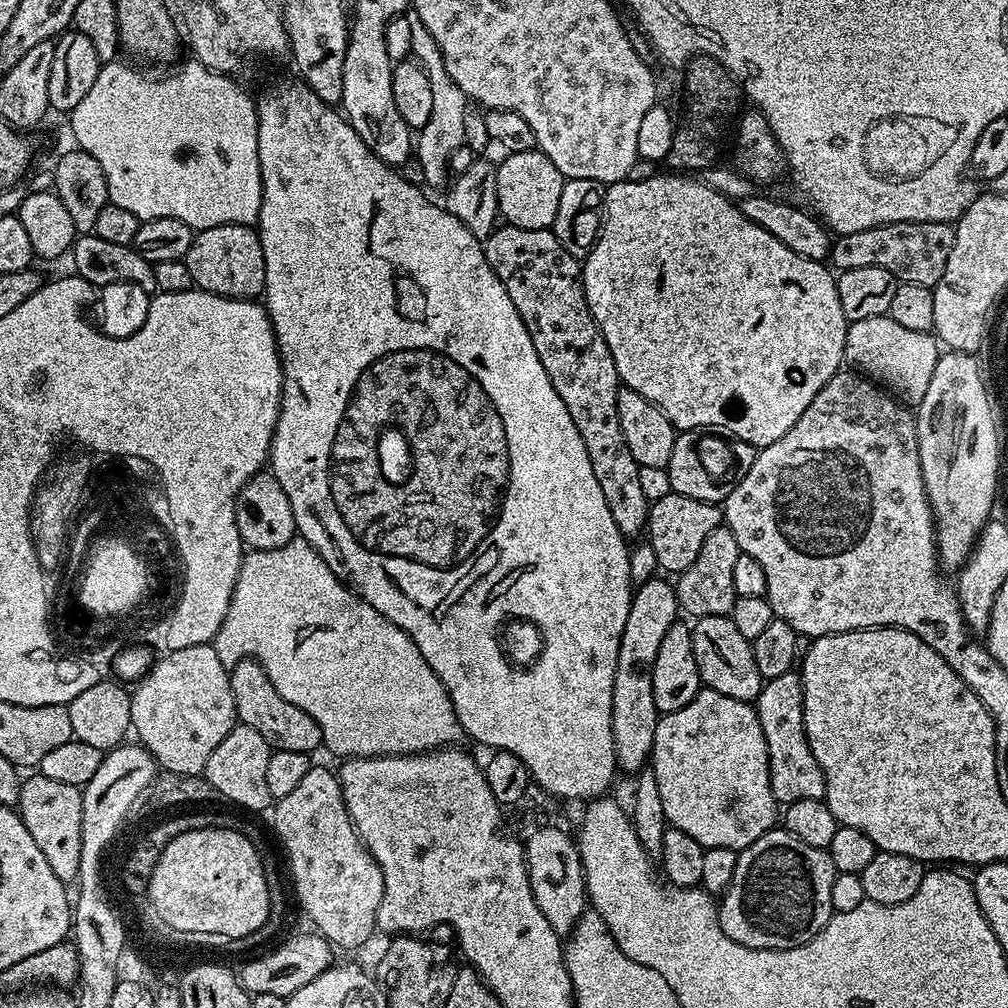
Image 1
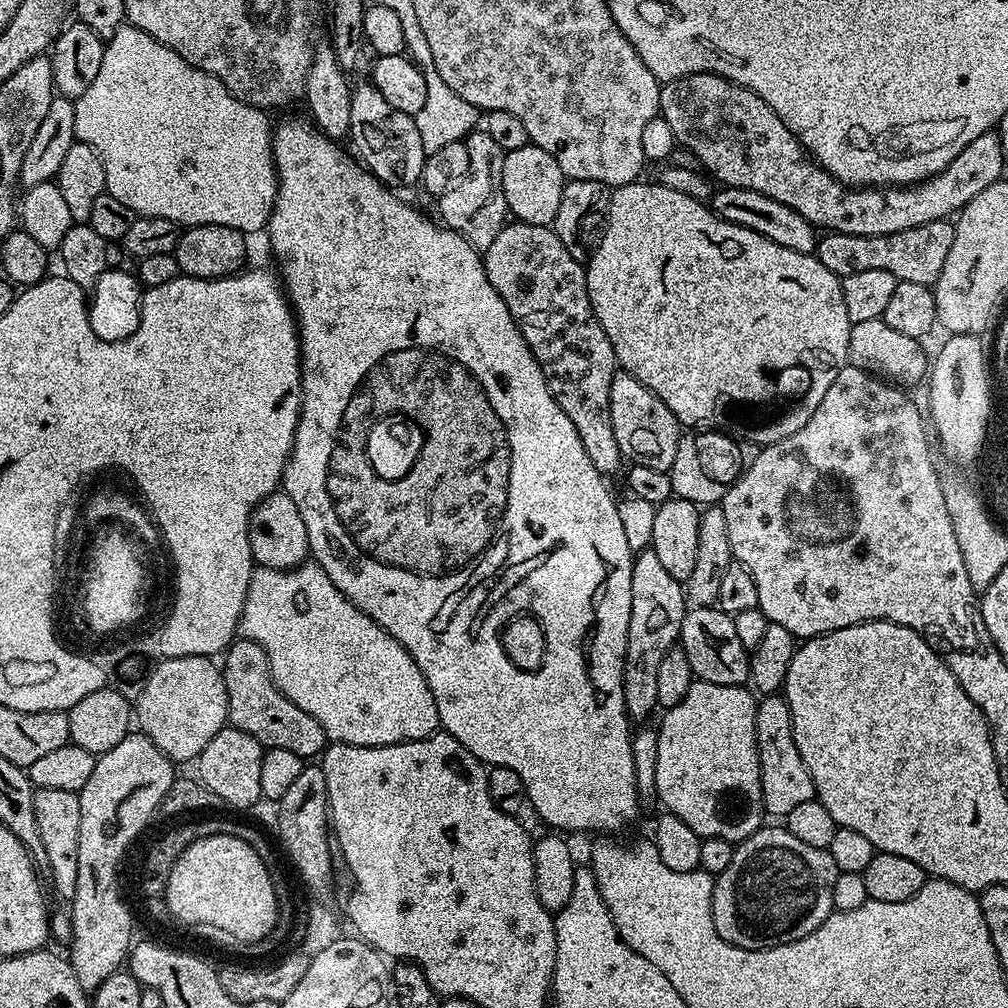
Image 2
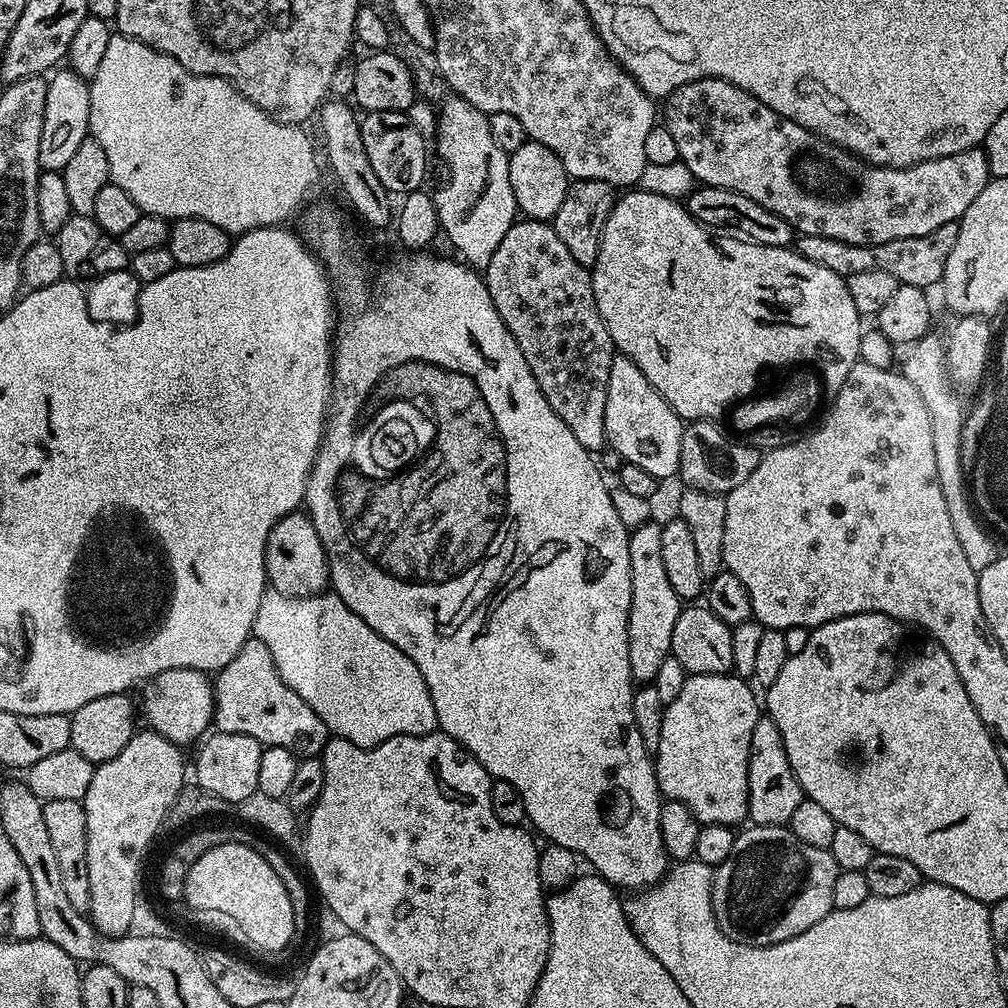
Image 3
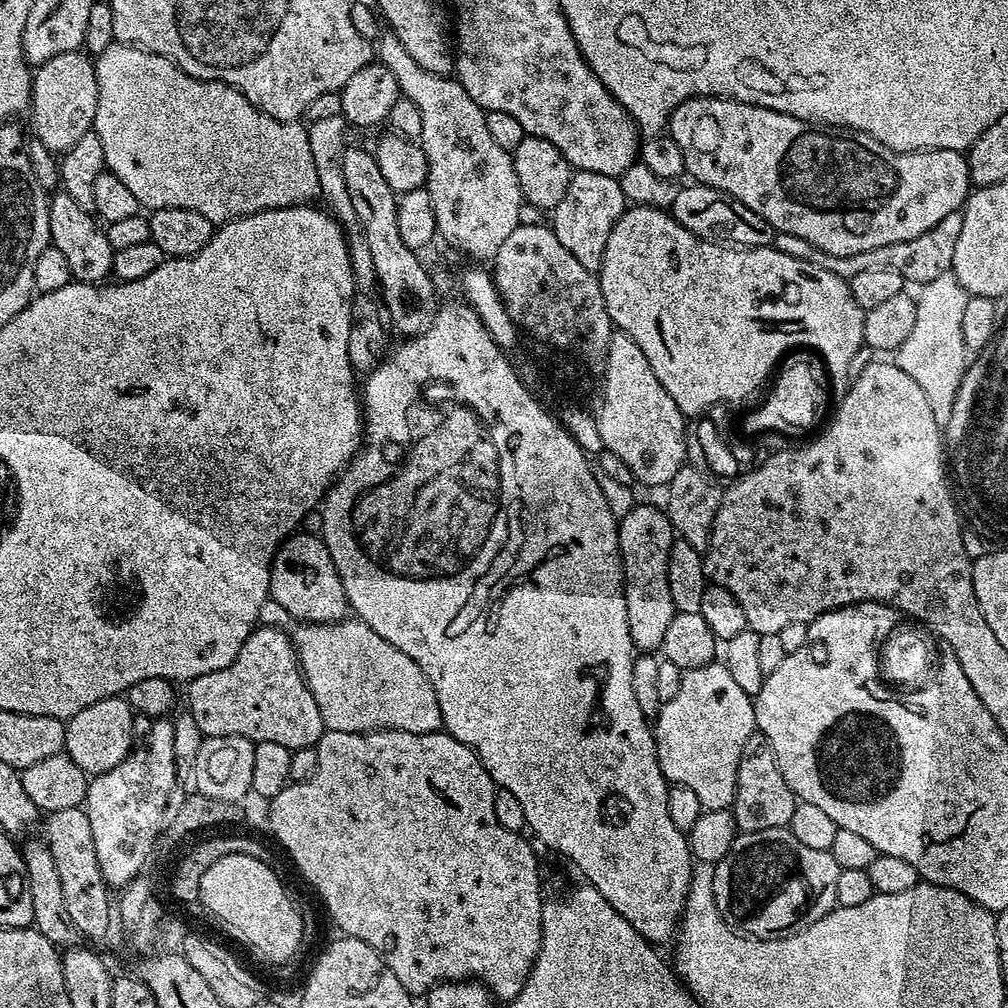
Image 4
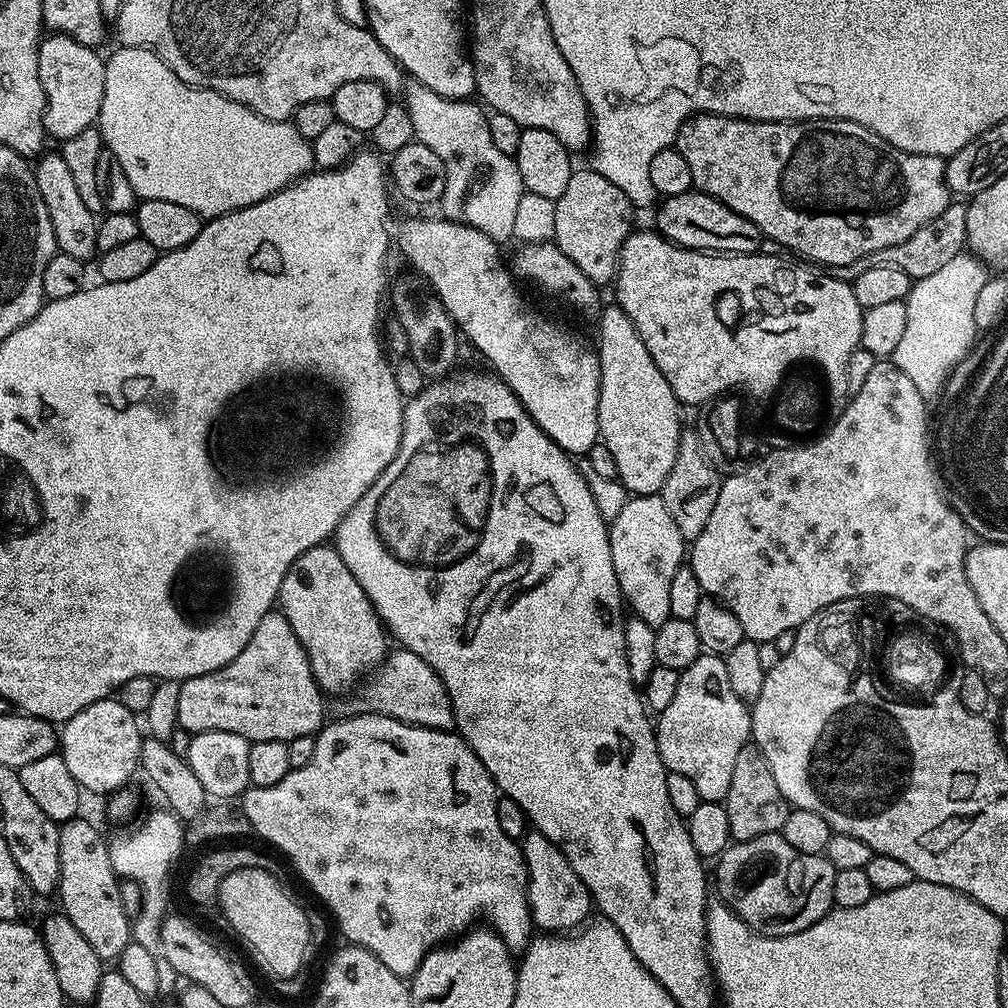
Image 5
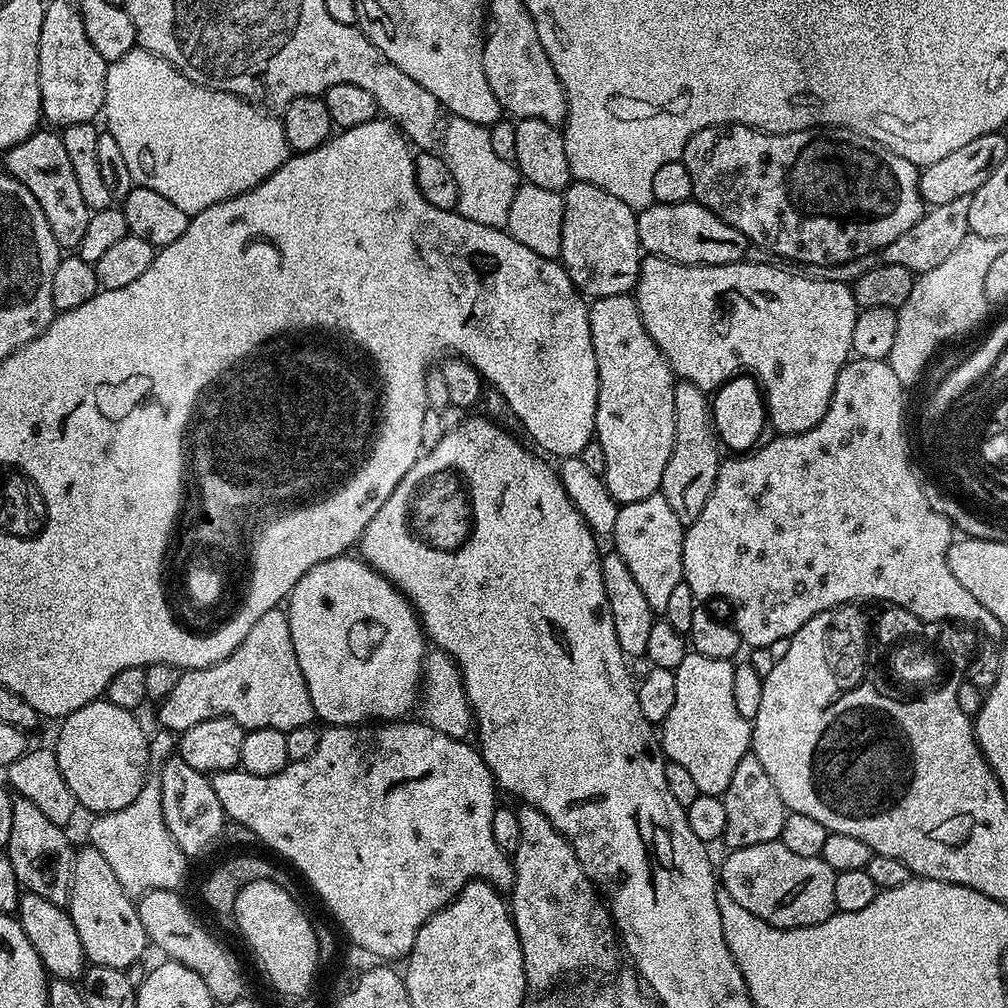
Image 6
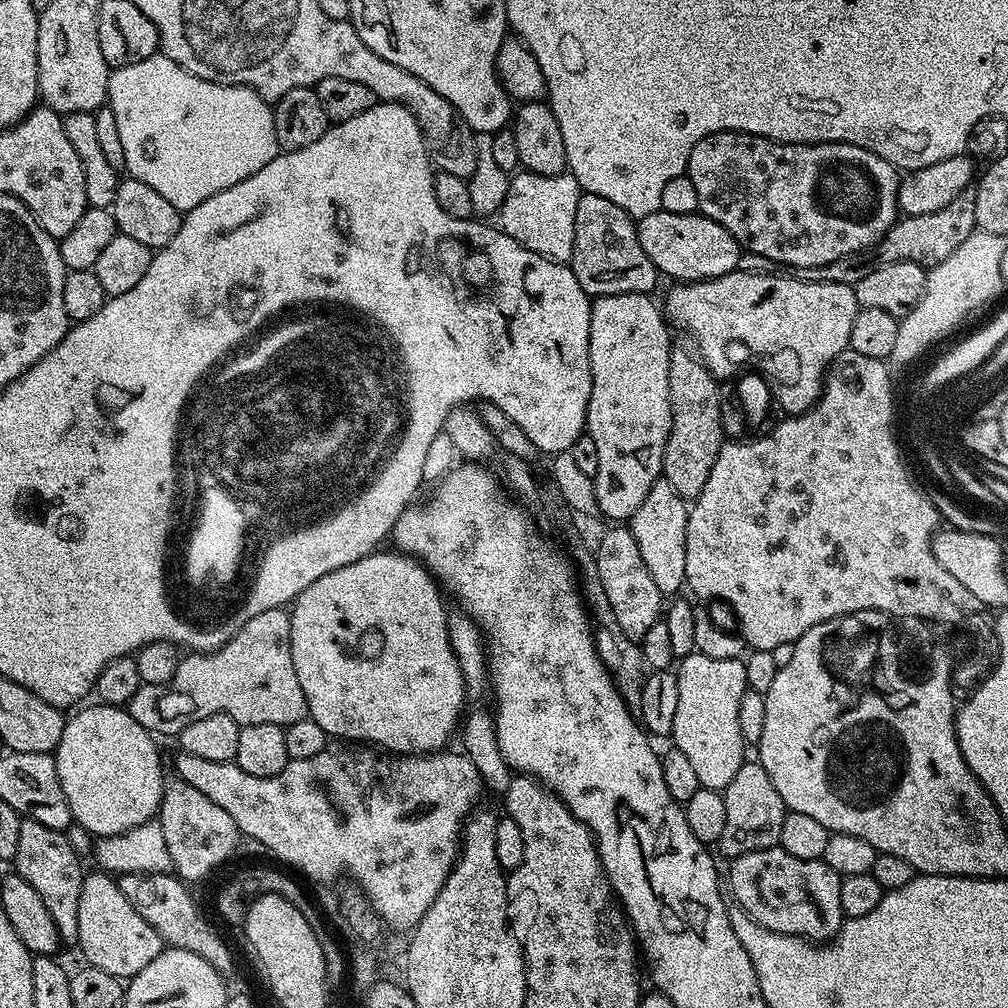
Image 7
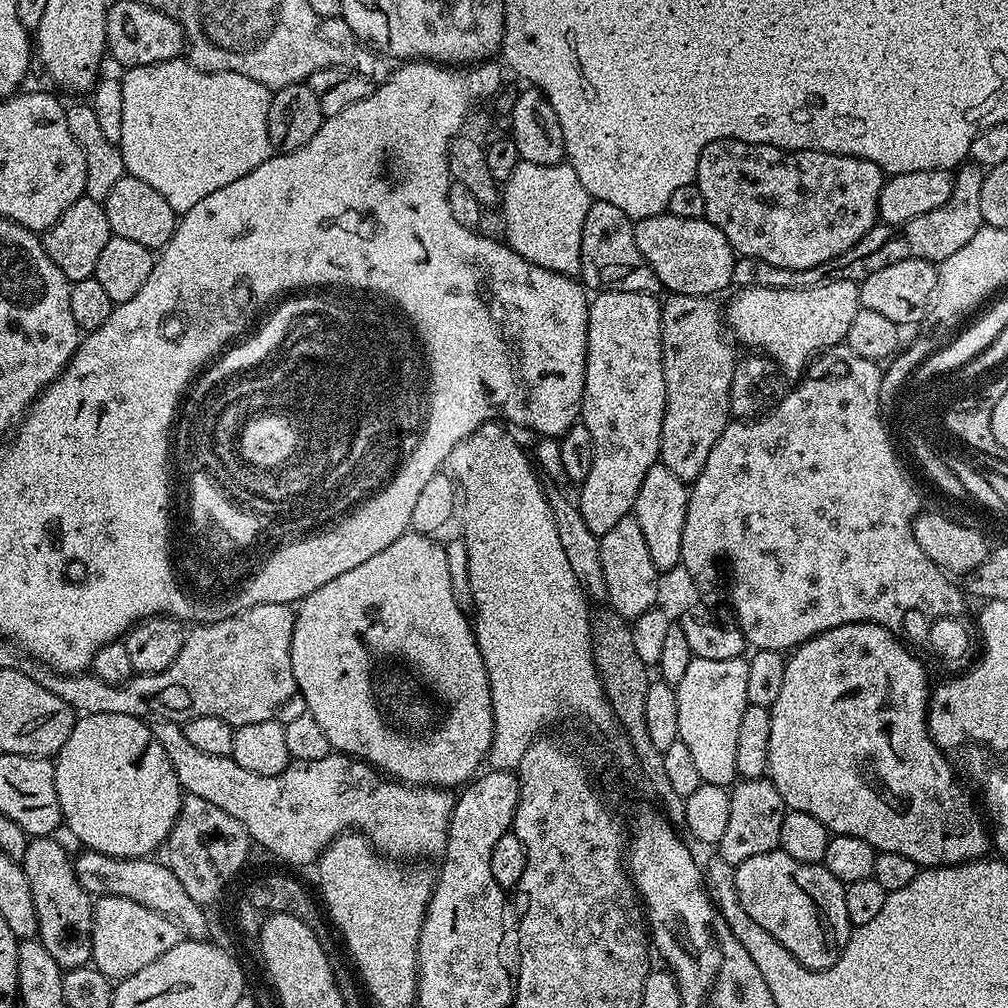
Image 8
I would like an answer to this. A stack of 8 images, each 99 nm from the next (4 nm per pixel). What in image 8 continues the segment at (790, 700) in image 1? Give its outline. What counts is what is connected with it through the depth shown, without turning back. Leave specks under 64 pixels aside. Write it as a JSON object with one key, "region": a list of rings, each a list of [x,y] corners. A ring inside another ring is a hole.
{"region":[[[741,779],[730,788],[730,822],[722,833],[718,845],[718,855],[733,866],[754,858],[754,854],[774,852],[780,846],[782,818],[785,814],[782,794],[772,784],[771,779]]]}

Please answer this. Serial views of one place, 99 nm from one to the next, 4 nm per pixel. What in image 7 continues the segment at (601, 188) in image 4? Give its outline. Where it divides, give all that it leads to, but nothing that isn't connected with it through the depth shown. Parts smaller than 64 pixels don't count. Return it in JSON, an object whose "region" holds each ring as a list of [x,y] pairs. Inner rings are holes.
{"region":[[[584,192],[578,198],[578,210],[574,214],[574,250],[570,267],[574,278],[578,278],[578,286],[590,298],[609,296],[610,294],[630,294],[631,292],[651,293],[658,281],[658,273],[654,262],[646,258],[646,250],[642,250],[642,242],[636,233],[637,221],[626,214],[614,202],[607,198],[598,198],[598,194]]]}

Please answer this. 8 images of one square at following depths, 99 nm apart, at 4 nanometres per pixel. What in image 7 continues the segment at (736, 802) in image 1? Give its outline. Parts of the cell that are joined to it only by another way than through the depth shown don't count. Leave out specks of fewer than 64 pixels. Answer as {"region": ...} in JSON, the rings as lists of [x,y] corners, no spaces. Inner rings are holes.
{"region":[[[694,651],[679,664],[678,710],[674,714],[671,743],[686,754],[701,788],[723,790],[746,763],[746,745],[738,730],[738,702],[742,702],[742,694],[748,688],[744,661],[706,658]]]}

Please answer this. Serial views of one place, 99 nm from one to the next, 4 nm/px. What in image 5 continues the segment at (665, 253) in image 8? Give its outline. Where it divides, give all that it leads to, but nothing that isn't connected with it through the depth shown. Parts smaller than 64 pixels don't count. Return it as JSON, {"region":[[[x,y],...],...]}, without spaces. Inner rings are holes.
{"region":[[[693,190],[686,194],[665,196],[659,201],[655,212],[655,231],[670,243],[683,248],[697,248],[700,252],[717,254],[752,254],[760,247],[762,237],[758,226],[754,226],[750,218],[742,218],[742,214],[730,210],[721,200],[710,198],[710,194],[705,192]]]}

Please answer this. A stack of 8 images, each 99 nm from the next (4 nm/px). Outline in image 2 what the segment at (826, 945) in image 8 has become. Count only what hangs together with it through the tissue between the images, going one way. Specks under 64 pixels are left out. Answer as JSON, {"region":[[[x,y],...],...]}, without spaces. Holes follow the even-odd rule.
{"region":[[[760,827],[757,832],[750,834],[745,840],[739,841],[733,847],[730,866],[726,866],[726,870],[718,873],[712,886],[712,921],[714,922],[714,930],[723,940],[739,948],[773,948],[779,944],[789,944],[795,940],[801,940],[814,930],[818,930],[818,926],[822,926],[834,911],[832,899],[834,898],[834,878],[836,877],[837,870],[834,858],[828,852],[828,849],[806,846],[806,842],[801,842],[799,838],[794,838],[794,834],[790,834],[787,827],[768,827]]]}

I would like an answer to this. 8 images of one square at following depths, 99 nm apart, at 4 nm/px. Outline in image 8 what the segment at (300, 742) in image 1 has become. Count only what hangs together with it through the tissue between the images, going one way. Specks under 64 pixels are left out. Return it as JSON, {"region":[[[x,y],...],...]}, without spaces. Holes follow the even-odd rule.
{"region":[[[259,604],[241,607],[237,612],[240,612],[237,616],[228,616],[217,624],[208,624],[193,632],[191,629],[183,650],[171,666],[149,676],[137,675],[126,684],[102,682],[102,678],[93,674],[58,674],[55,668],[47,666],[36,666],[30,675],[80,714],[126,714],[145,722],[183,722],[209,716],[222,718],[233,726],[271,720],[282,725],[294,722],[294,718],[305,715],[306,709],[292,669],[292,635],[296,621],[293,605]]]}

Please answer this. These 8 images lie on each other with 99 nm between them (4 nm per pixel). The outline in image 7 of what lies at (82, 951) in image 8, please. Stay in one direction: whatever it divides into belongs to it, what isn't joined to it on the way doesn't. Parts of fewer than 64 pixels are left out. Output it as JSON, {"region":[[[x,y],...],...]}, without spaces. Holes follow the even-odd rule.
{"region":[[[22,819],[14,872],[15,875],[26,878],[26,882],[30,882],[34,890],[38,890],[38,894],[46,902],[46,910],[50,910],[50,918],[54,918],[54,926],[58,926],[60,937],[72,938],[78,930],[78,894],[82,894],[86,872],[85,869],[80,869],[80,860],[66,837],[64,832],[42,826],[42,822]]]}

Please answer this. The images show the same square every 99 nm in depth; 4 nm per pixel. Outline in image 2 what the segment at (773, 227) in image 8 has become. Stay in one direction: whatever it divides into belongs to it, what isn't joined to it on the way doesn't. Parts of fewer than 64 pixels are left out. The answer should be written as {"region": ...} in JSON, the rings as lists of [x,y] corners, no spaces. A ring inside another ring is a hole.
{"region":[[[695,72],[689,76],[684,76],[679,80],[666,80],[660,85],[660,110],[659,115],[666,118],[666,122],[670,122],[670,130],[674,130],[674,138],[677,145],[681,149],[689,148],[694,155],[700,159],[700,164],[712,176],[717,176],[721,181],[721,185],[730,188],[749,188],[758,194],[766,194],[766,198],[774,198],[774,202],[782,202],[782,206],[790,206],[790,210],[798,210],[798,214],[802,214],[802,218],[806,218],[806,222],[810,222],[813,228],[823,230],[825,233],[841,232],[842,234],[858,234],[859,236],[873,236],[874,234],[894,234],[898,230],[910,230],[914,226],[922,226],[926,222],[934,222],[935,220],[943,220],[951,217],[953,214],[959,213],[961,208],[967,206],[970,198],[978,198],[978,194],[982,194],[982,190],[986,190],[986,186],[994,186],[994,182],[998,182],[1004,175],[1004,164],[1006,157],[1002,154],[1002,142],[999,135],[995,131],[978,134],[978,138],[974,138],[974,142],[970,142],[966,147],[957,154],[944,169],[935,176],[929,176],[926,180],[921,180],[915,186],[896,186],[891,190],[885,190],[883,187],[877,186],[871,190],[849,190],[840,181],[829,176],[800,144],[799,138],[791,132],[786,126],[786,122],[782,122],[782,118],[778,118],[778,114],[774,114],[774,110],[770,110],[770,106],[762,98],[758,98],[758,94],[754,94],[748,88],[743,88],[741,84],[735,84],[733,80],[728,80],[725,76],[720,76],[716,72]]]}

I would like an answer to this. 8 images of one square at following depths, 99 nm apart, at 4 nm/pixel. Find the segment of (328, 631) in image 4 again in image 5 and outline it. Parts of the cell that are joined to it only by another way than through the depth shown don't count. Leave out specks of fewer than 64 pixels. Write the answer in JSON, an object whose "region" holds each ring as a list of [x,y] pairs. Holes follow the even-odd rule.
{"region":[[[401,647],[389,651],[384,663],[359,685],[352,698],[353,713],[380,712],[383,716],[393,716],[395,720],[407,724],[437,728],[443,732],[449,731],[456,723],[442,678],[438,678],[438,674],[434,674],[434,670],[430,670],[418,654]]]}

